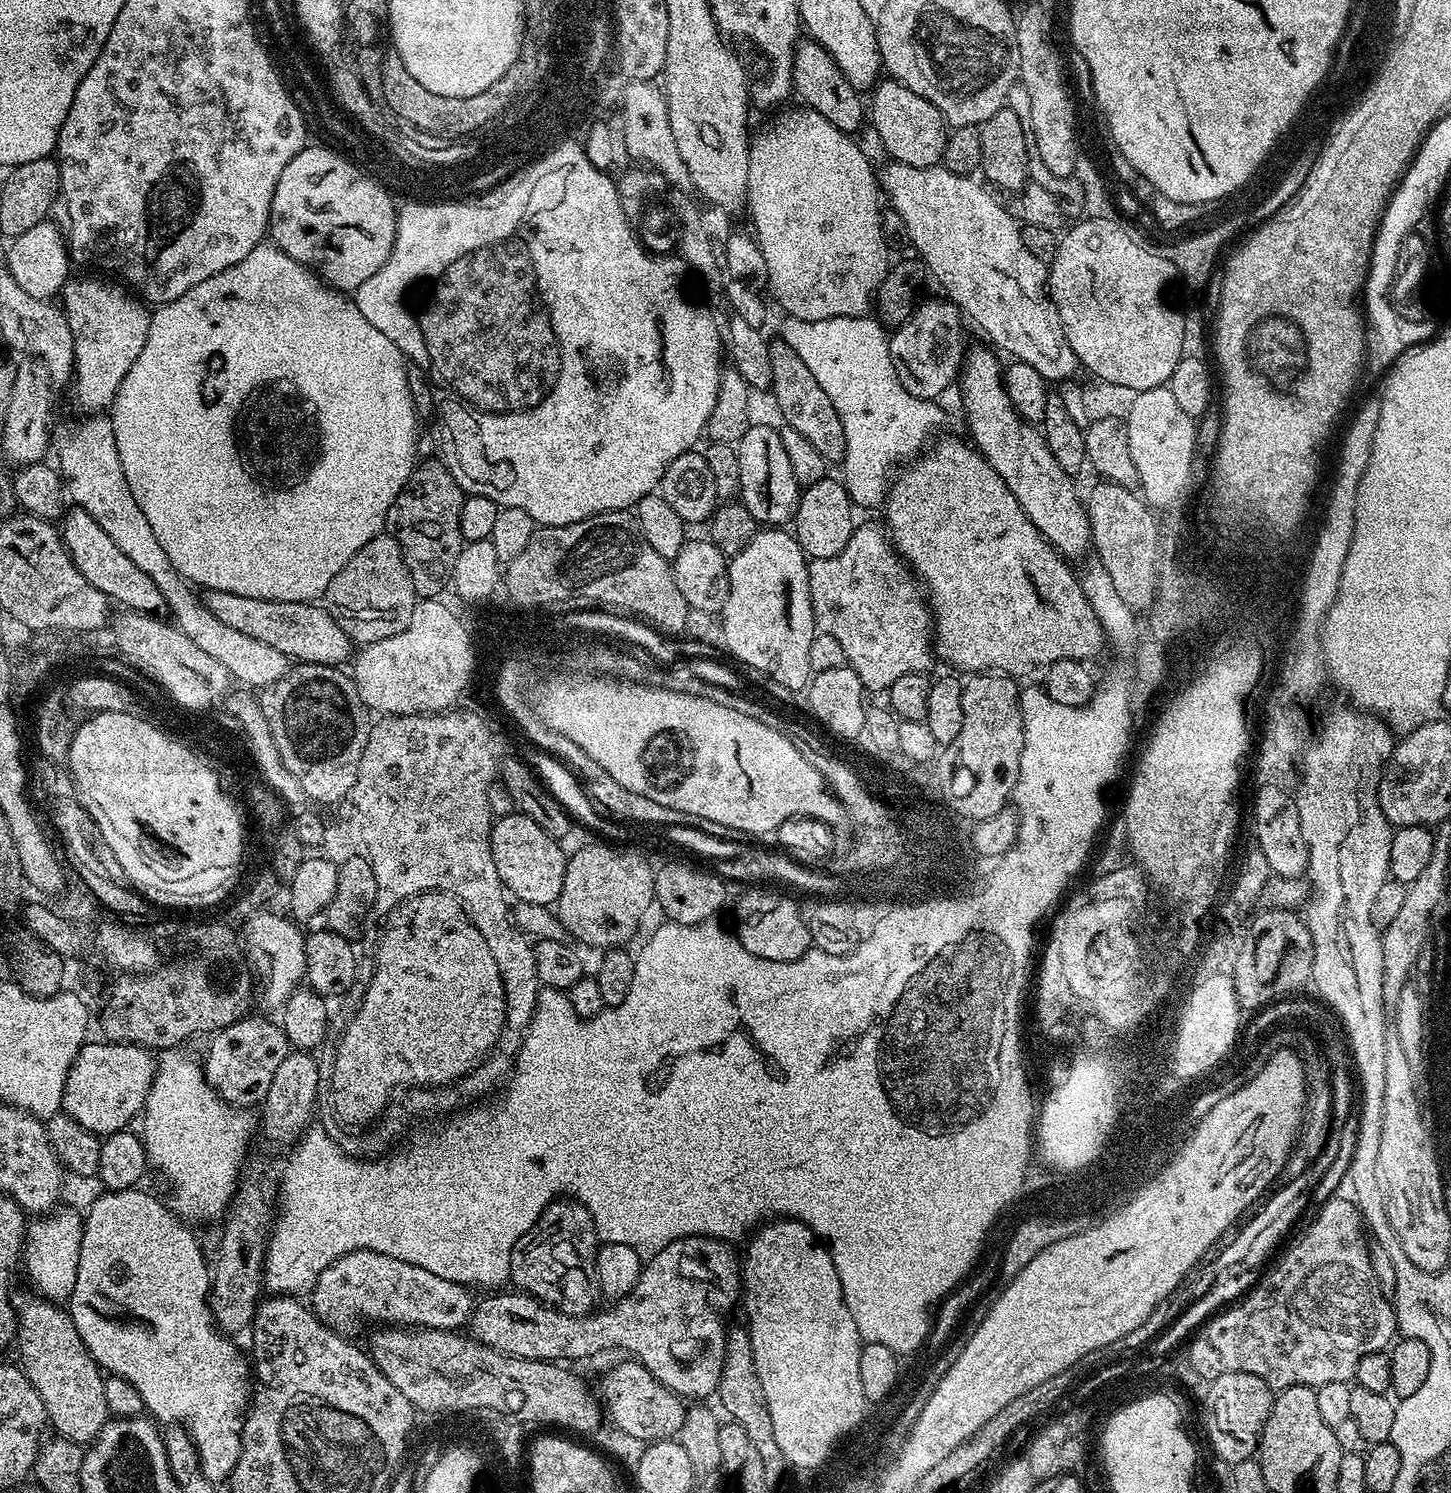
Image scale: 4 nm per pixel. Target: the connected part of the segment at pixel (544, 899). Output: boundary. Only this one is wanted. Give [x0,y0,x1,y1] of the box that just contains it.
[492,811,566,905]

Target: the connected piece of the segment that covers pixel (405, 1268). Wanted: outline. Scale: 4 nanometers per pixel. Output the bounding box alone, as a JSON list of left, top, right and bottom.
[310,1248,474,1330]

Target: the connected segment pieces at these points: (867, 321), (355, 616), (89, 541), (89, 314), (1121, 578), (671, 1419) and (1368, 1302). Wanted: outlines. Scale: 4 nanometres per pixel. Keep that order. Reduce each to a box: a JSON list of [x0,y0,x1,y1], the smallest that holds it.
[[778,315,944,509],[322,534,417,646],[63,507,165,614],[62,279,152,414],[1086,482,1158,606],[598,1359,686,1440],[1206,1194,1397,1390]]

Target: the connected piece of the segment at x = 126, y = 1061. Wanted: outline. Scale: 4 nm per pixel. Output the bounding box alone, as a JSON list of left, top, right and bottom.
[62,1042,158,1138]

